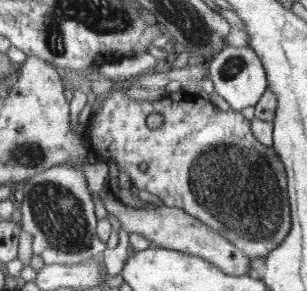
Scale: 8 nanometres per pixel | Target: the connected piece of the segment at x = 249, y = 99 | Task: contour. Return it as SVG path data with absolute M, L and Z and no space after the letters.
M227 46L214 58L207 60L208 78L213 82L214 92L220 95L235 112L253 107L266 92L267 77L261 59L251 46Z

